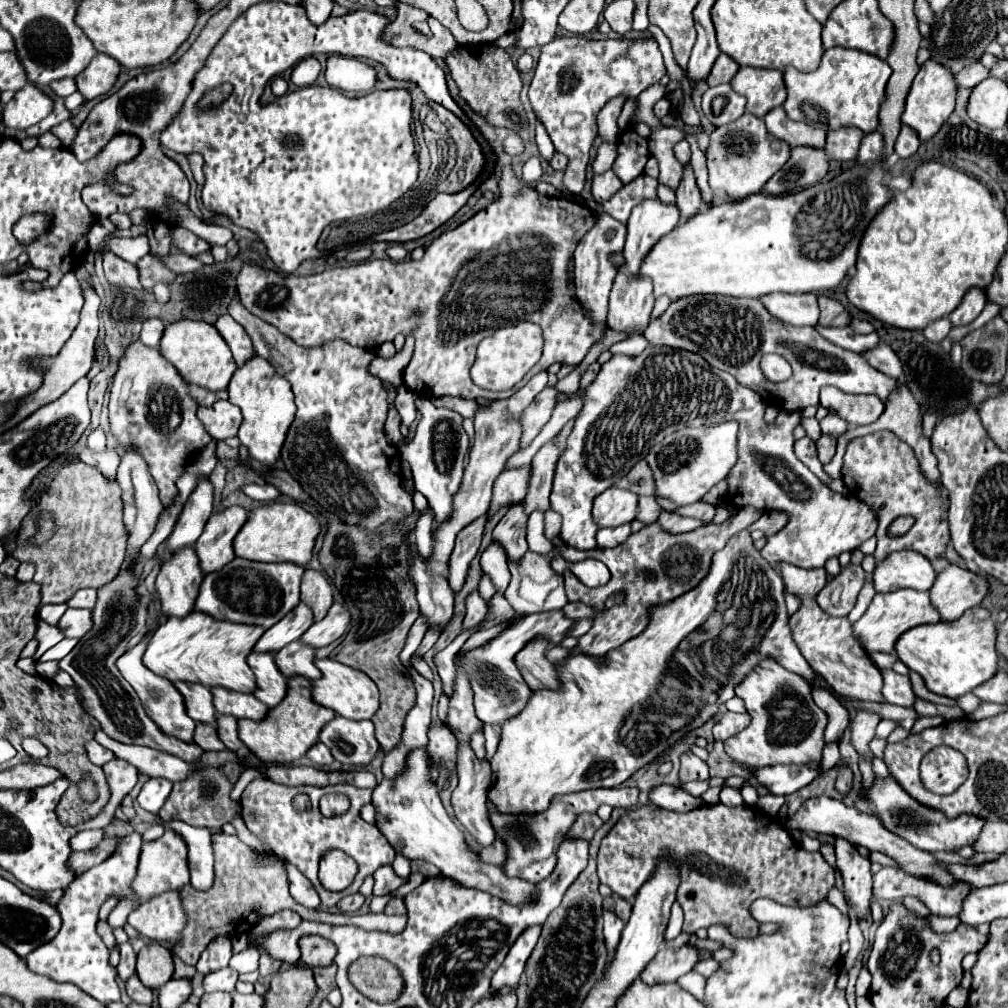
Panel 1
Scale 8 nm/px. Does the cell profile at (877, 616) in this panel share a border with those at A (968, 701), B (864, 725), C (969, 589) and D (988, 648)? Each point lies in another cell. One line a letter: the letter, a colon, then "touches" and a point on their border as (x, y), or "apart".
A: apart
B: apart
C: touches (934, 606)
D: touches (912, 628)

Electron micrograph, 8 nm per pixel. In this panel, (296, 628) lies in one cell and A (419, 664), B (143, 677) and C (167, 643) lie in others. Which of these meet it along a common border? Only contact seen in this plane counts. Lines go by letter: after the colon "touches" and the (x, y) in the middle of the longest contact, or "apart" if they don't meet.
A: apart
B: apart
C: touches (259, 639)

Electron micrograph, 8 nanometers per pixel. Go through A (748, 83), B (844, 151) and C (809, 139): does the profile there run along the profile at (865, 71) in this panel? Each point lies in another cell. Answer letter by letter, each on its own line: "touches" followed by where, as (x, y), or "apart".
A: touches (785, 88)
B: touches (846, 126)
C: touches (801, 121)

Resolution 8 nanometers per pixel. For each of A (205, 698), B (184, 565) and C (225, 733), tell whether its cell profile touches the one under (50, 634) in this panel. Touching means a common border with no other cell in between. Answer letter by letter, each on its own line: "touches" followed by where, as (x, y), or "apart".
A: apart
B: apart
C: apart

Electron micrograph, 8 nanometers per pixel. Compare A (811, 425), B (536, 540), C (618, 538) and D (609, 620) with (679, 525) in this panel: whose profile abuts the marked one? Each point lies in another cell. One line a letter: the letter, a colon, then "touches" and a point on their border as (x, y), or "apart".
A: apart
B: apart
C: apart
D: touches (678, 532)

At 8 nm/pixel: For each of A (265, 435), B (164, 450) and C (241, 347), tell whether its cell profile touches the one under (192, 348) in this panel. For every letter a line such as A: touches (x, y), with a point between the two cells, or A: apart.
A: touches (231, 377)
B: touches (173, 366)
C: touches (227, 344)

